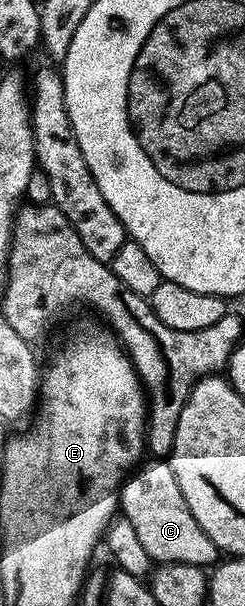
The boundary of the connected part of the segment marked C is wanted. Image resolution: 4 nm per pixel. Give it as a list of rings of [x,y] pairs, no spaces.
[[[149,462],[153,463],[146,467],[138,466],[122,482],[119,488],[120,514],[135,525],[135,533],[139,533],[139,541],[153,558],[154,564],[182,563],[212,568],[219,559],[217,546],[211,537],[207,537],[207,533],[203,533],[199,521],[195,521],[183,497],[183,489],[179,489],[179,481],[175,481],[175,473],[168,462]]]

